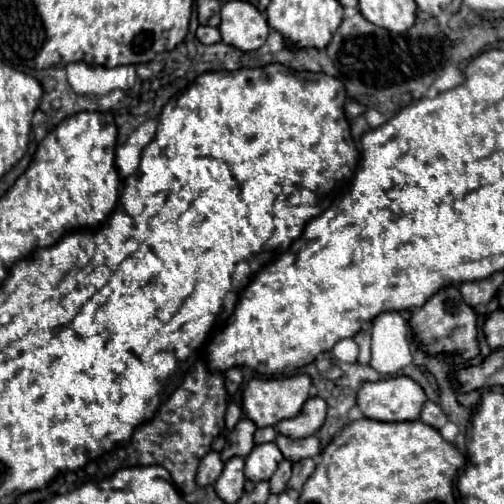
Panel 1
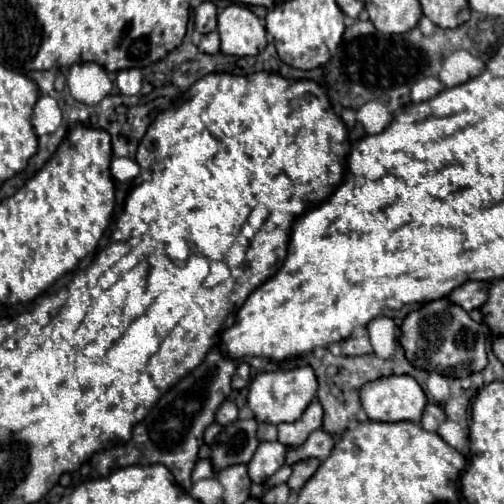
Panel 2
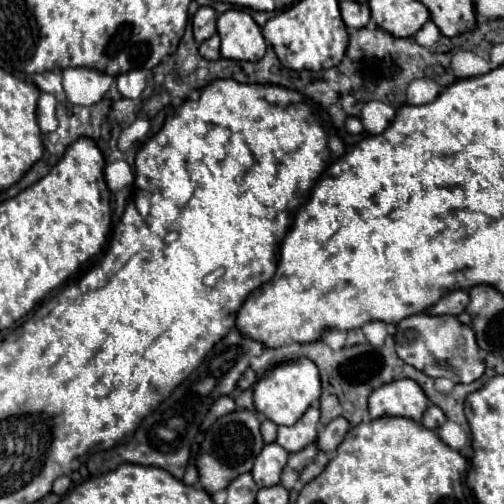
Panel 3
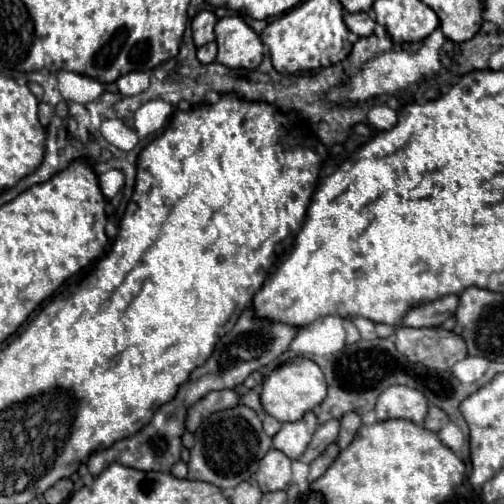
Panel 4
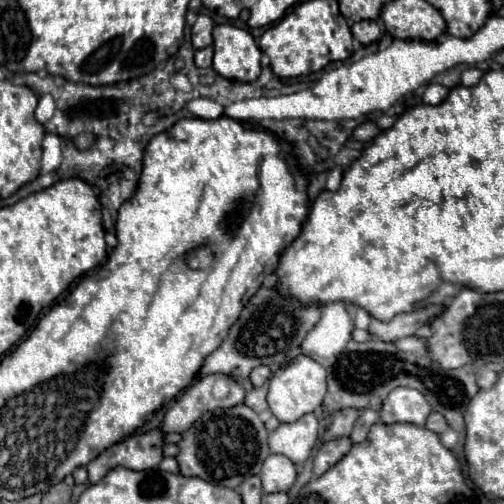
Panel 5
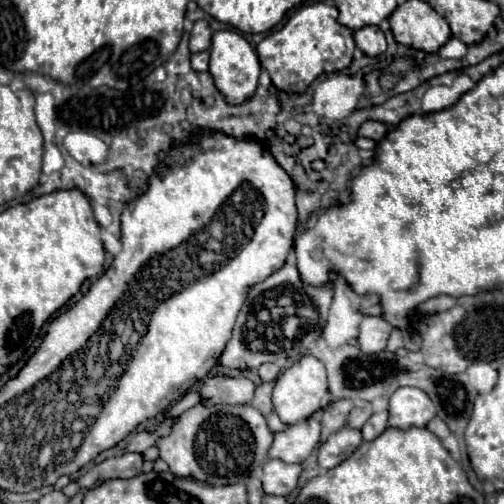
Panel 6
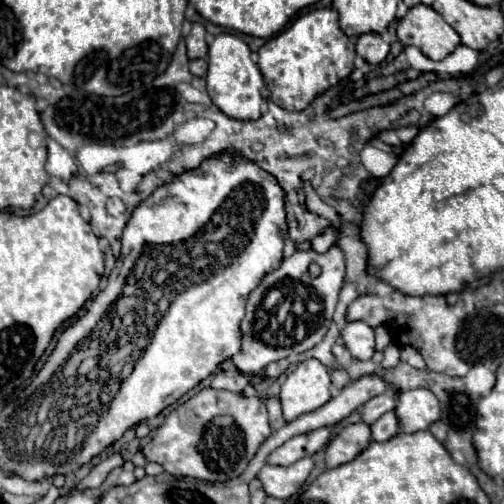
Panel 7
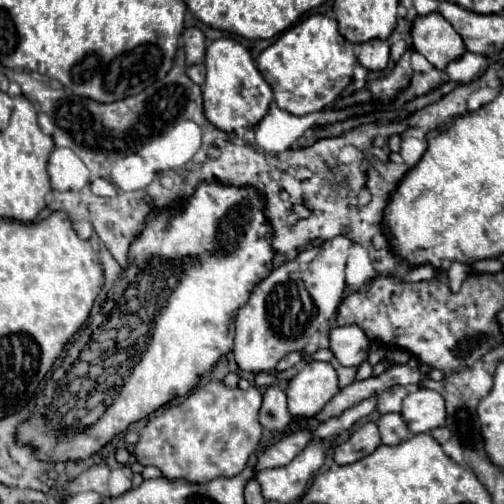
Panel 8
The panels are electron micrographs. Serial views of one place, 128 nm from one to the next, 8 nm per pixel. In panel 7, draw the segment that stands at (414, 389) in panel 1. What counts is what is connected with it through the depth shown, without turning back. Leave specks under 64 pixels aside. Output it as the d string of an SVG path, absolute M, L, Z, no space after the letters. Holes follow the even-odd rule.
M426 388L398 392L394 408L400 424L400 432L428 430L432 422L440 418L440 404L436 396Z

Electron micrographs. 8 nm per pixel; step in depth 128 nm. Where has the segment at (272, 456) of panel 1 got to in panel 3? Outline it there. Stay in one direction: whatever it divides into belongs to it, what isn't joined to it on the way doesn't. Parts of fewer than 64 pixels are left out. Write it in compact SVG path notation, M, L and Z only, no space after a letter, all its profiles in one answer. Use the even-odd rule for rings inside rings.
M276 442L266 444L262 448L260 456L256 458L250 474L260 488L274 486L280 482L280 472L286 466L286 460L288 460L288 452L280 444L276 444Z

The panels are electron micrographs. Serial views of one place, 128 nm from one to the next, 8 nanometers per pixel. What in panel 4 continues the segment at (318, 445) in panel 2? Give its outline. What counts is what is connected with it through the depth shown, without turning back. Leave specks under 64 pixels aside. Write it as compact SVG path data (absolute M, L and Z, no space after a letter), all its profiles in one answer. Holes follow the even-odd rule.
M356 412L344 414L340 418L340 440L336 444L340 448L346 448L352 442L352 438L354 438L354 434L356 434L358 428L360 428L360 416Z

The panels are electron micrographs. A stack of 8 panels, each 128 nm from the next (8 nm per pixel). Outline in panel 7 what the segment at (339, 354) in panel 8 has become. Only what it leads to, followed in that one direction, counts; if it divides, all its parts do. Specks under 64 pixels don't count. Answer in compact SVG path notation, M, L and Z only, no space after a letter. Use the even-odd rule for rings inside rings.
M348 322L342 330L344 344L350 350L350 354L358 360L370 360L376 352L376 334L374 328L370 328L364 322Z

